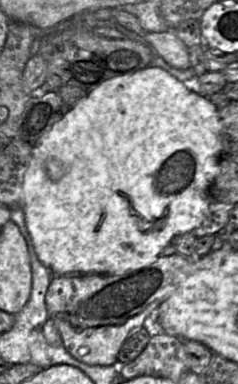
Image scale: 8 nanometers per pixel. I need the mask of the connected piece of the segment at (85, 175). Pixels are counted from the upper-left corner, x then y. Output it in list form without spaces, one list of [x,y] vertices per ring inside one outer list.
[[[146,67],[134,73],[107,80],[87,93],[34,145],[24,174],[22,209],[36,254],[54,276],[119,275],[149,266],[175,234],[190,232],[203,221],[208,209],[208,192],[219,174],[221,123],[218,109],[208,96],[189,90],[181,81],[159,67]]]

